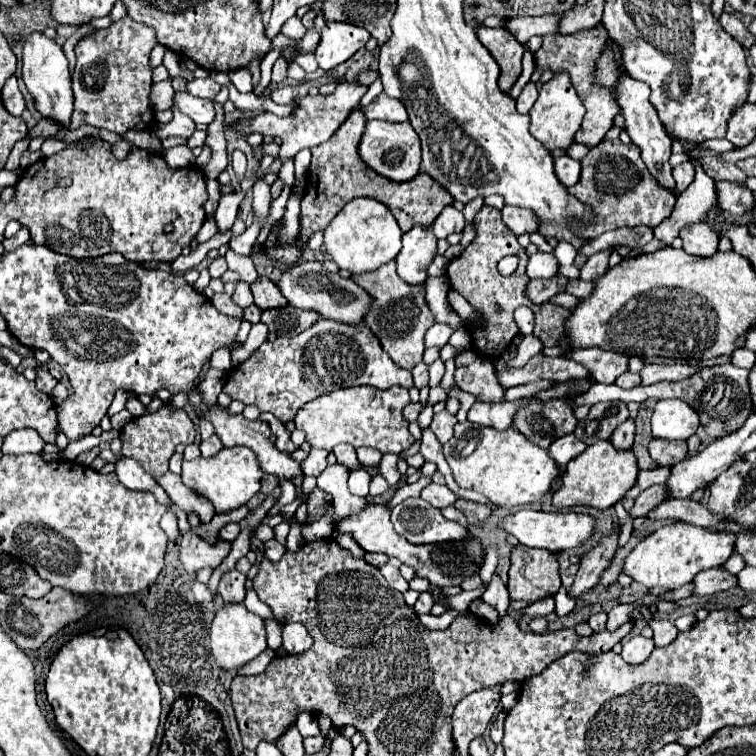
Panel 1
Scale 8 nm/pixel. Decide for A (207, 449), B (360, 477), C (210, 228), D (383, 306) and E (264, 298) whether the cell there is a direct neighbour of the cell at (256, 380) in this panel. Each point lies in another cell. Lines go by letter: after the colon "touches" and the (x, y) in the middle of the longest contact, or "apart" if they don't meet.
A: apart
B: apart
C: apart
D: touches (383, 348)
E: apart

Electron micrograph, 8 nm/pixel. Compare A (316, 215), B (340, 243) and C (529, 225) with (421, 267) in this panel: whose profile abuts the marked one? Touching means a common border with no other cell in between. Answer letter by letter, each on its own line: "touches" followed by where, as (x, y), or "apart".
A: touches (415, 225)
B: touches (400, 246)
C: apart

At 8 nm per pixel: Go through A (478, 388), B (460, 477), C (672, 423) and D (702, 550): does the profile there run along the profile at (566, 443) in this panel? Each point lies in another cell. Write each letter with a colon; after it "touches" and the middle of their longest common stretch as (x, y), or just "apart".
A: apart
B: touches (553, 459)
C: apart
D: apart

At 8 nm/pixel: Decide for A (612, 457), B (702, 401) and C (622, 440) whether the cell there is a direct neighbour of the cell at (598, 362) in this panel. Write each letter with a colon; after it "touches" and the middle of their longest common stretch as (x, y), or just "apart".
A: apart
B: touches (603, 383)
C: apart

